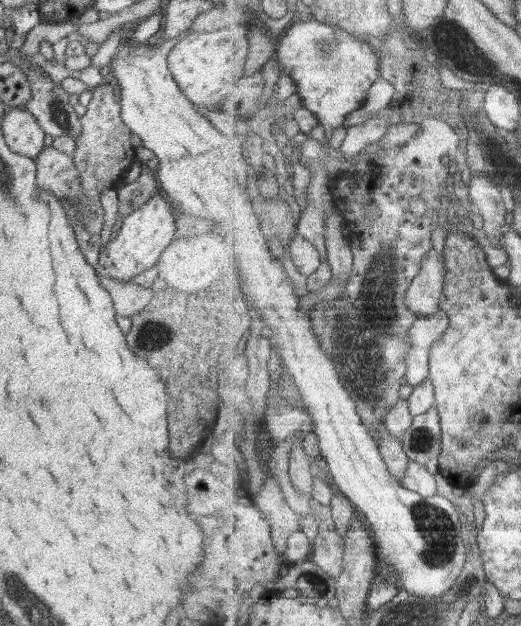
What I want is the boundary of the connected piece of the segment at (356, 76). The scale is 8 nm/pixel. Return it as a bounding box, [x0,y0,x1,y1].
[278,19,383,127]

